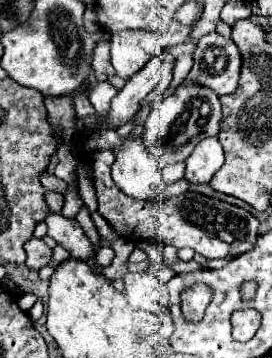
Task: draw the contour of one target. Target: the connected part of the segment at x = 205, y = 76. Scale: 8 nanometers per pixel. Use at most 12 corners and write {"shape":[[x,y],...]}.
{"shape":[[218,32],[198,40],[184,82],[232,94],[240,76],[236,44]]}

